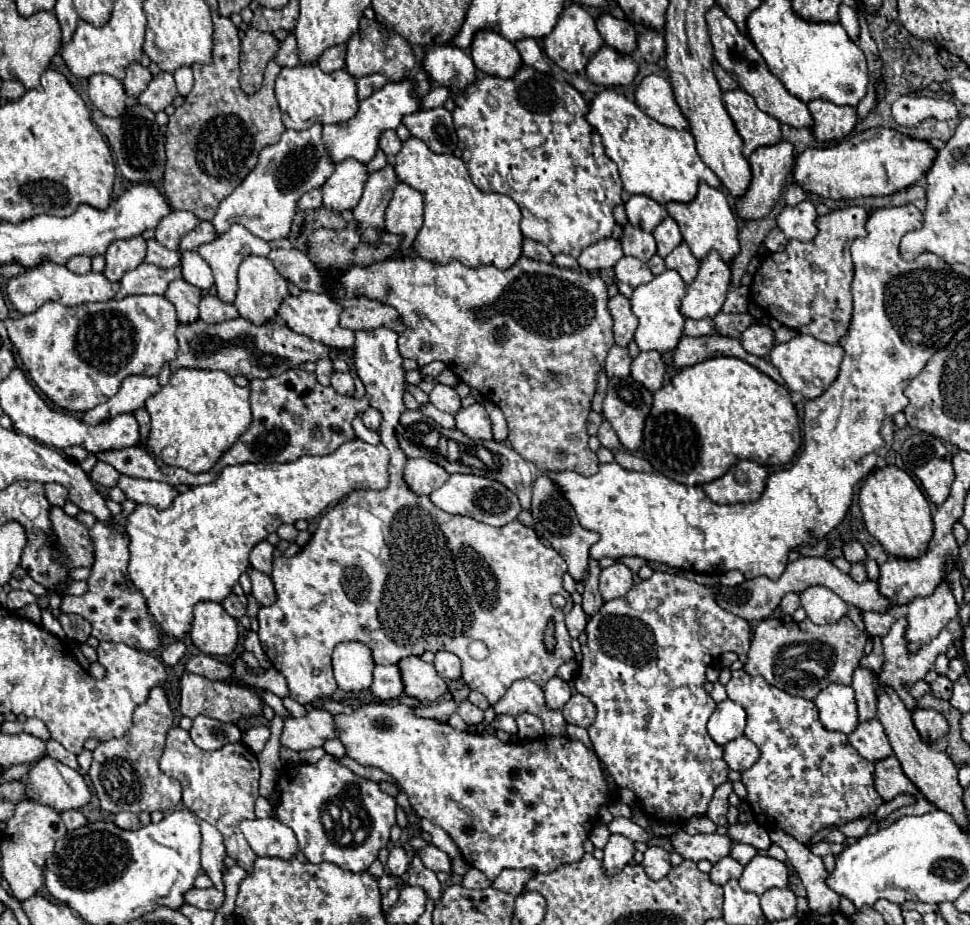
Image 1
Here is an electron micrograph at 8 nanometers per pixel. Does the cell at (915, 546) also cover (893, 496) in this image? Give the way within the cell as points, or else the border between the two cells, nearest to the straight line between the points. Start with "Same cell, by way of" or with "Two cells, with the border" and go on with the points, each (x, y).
Same cell, by way of (916, 541), (908, 509)

